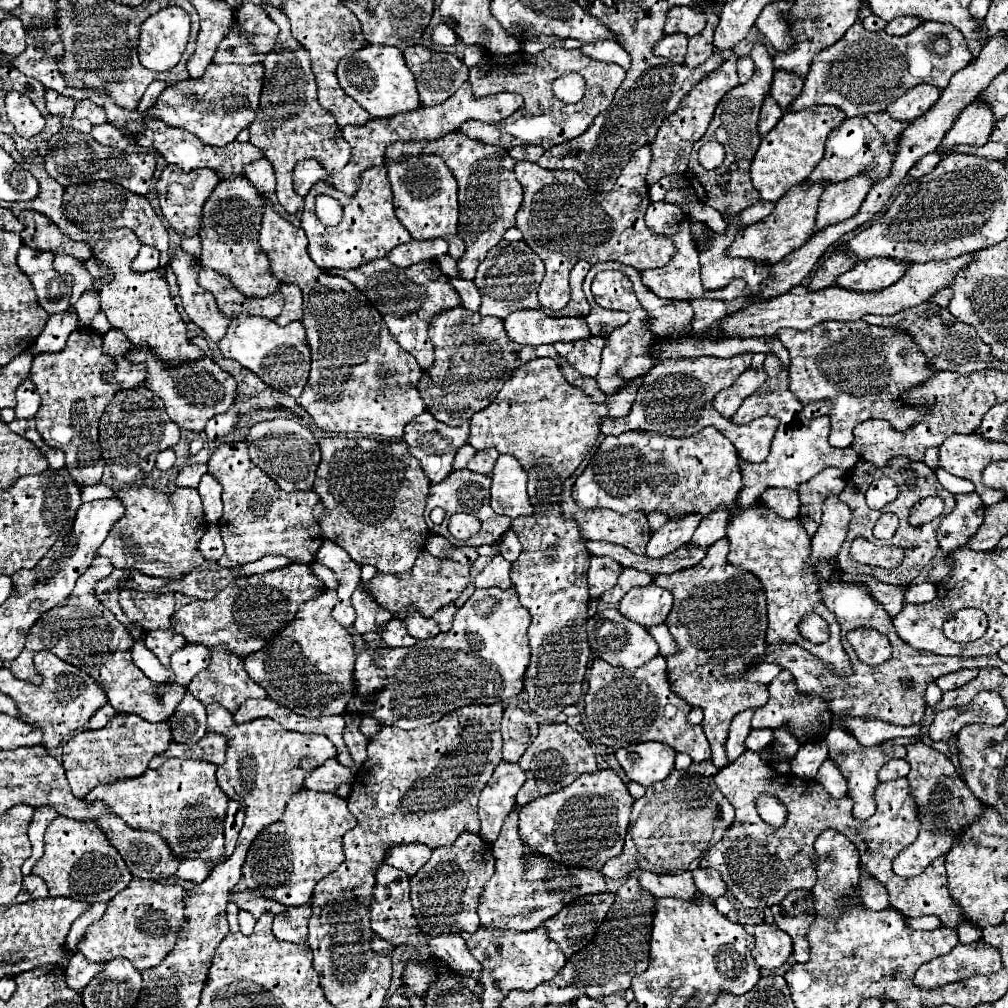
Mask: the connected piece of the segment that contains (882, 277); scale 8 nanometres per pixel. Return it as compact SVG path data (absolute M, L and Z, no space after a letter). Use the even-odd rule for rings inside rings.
M875 257L875 259L865 259L857 263L853 271L847 271L841 277L837 277L835 283L849 291L871 293L897 283L903 277L905 269L907 269L905 263L897 263L885 257Z

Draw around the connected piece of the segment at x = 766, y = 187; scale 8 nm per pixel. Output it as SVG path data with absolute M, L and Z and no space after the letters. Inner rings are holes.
M815 105L803 111L787 111L775 129L761 139L761 145L751 163L751 181L763 201L779 201L793 185L809 179L811 171L825 155L825 141L833 129L841 125L845 113L837 107Z

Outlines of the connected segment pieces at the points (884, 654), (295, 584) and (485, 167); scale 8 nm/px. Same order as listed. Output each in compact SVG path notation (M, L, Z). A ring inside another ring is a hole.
M853 629L847 633L847 641L853 645L857 657L867 665L879 665L891 659L891 643L877 629Z
M293 563L285 569L269 571L265 575L241 577L229 583L221 593L217 593L211 601L193 601L179 611L175 611L171 629L181 633L187 641L215 647L225 645L235 655L247 657L249 653L259 651L273 635L283 631L299 609L309 599L315 599L325 591L325 585L309 573L309 565Z
M459 131L447 133L441 137L441 141L417 141L417 143L393 143L387 147L387 159L389 161L403 161L405 157L413 155L439 155L443 157L445 165L451 169L459 183L459 229L457 235L465 243L465 253L457 261L459 277L471 281L475 277L475 271L479 263L485 259L487 251L493 249L501 239L503 233L511 227L515 227L515 213L521 207L523 201L523 189L517 181L513 167L515 161L509 157L507 149L503 147L491 147L481 145L479 141L473 141Z

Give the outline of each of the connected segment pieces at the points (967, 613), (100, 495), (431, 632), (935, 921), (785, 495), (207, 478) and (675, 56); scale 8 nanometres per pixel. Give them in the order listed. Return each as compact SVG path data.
M959 609L957 613L949 613L947 619L945 619L945 623L943 623L945 637L951 639L951 641L959 641L959 643L977 641L979 637L985 635L985 631L987 631L987 617L979 609Z
M99 483L99 485L93 485L89 489L81 489L81 499L83 501L95 501L95 499L111 499L115 495L115 489L105 485L105 483Z
M409 613L409 617L403 617L409 633L421 641L439 635L439 625L433 619L425 619L425 617L417 617L417 613Z
M921 915L921 917L907 919L907 925L913 929L921 929L921 931L933 931L933 929L939 929L943 923L935 915Z
M767 489L761 495L761 503L771 509L773 513L777 513L783 519L797 519L799 517L799 509L801 509L801 501L797 491L791 489Z
M203 475L199 487L197 487L201 499L203 499L203 505L205 505L205 517L209 523L217 523L219 517L221 517L221 509L223 509L223 503L221 503L221 485L219 481L213 477L213 475Z
M675 33L673 37L663 37L653 47L653 53L669 59L673 63L683 65L685 63L685 53L687 53L687 37L681 37L681 33Z

